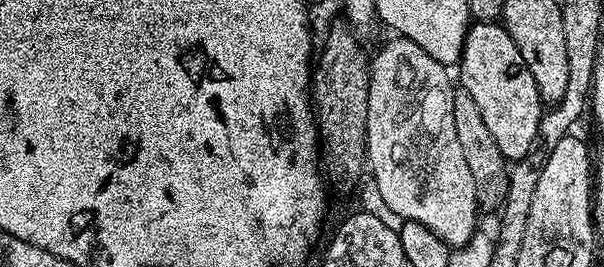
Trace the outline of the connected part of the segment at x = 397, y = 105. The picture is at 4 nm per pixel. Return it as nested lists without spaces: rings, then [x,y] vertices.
[[[397,35],[396,40],[388,40],[380,49],[376,56],[371,57],[370,71],[368,73],[368,113],[366,114],[366,130],[368,131],[368,146],[366,149],[366,160],[370,165],[371,179],[376,180],[378,189],[382,192],[383,201],[393,212],[400,215],[403,221],[413,220],[422,222],[438,238],[442,238],[449,246],[463,246],[472,239],[472,233],[477,231],[476,216],[478,217],[478,205],[476,202],[476,187],[474,180],[470,178],[470,170],[466,167],[466,158],[462,154],[462,146],[458,143],[458,133],[454,131],[454,80],[448,77],[449,69],[430,58],[422,50],[405,36]]]

